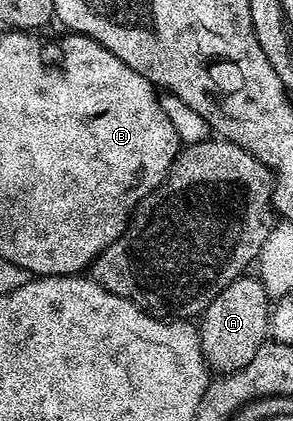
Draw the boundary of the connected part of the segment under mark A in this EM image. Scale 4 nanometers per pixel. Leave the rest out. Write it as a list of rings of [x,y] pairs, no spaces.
[[[259,277],[235,278],[198,318],[200,347],[209,367],[221,375],[246,368],[270,334],[270,295]]]

